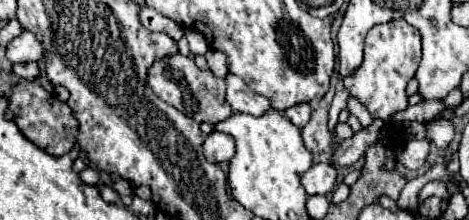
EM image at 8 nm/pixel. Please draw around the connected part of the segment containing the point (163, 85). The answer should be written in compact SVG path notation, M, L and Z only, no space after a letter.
M176 53L176 55L168 55L164 59L156 59L152 63L152 67L148 69L148 85L162 101L170 103L180 113L196 119L198 123L202 123L202 121L218 123L218 121L228 119L228 115L232 115L232 109L228 107L228 103L224 99L224 79L216 77L208 69L206 71L198 69L194 65L192 57L184 57L184 55Z

